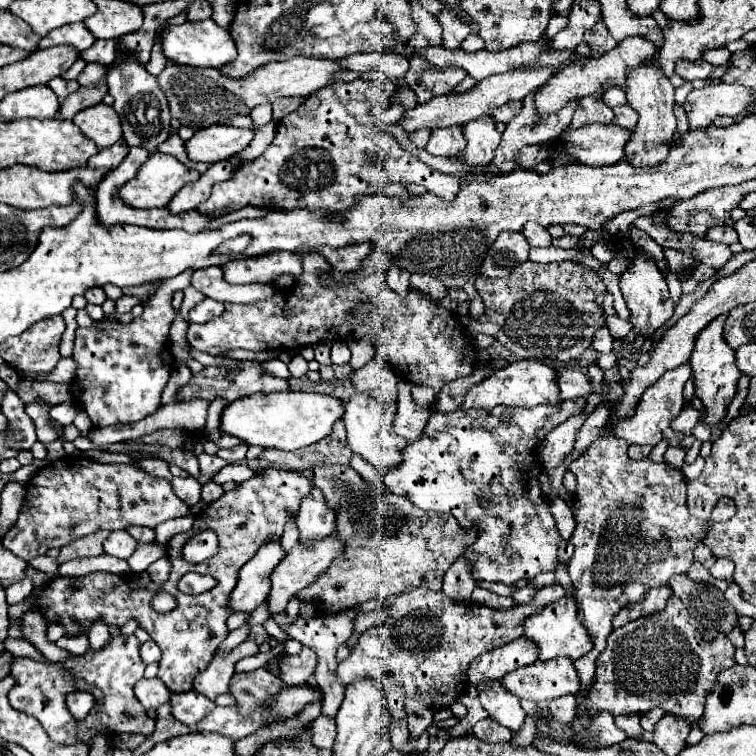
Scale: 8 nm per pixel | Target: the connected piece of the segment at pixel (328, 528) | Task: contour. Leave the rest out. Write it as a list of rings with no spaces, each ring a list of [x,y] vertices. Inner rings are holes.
[[[312,486],[312,492],[302,500],[296,522],[300,528],[300,538],[304,542],[314,542],[316,538],[332,534],[336,526],[336,514],[326,504],[322,490]]]

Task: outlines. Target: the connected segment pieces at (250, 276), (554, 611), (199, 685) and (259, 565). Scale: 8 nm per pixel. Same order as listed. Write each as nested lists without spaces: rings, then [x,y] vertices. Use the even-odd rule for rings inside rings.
[[[274,252],[270,256],[260,256],[252,260],[228,262],[224,268],[224,280],[228,284],[252,284],[252,282],[272,282],[280,274],[302,274],[302,252]]]
[[[564,596],[558,602],[552,602],[550,606],[544,606],[542,612],[530,616],[524,620],[524,636],[534,640],[540,648],[540,660],[552,660],[558,656],[568,656],[568,658],[582,658],[592,650],[592,638],[588,630],[578,622],[578,602],[574,596]]]
[[[246,640],[236,648],[232,648],[230,652],[216,654],[210,666],[202,674],[198,674],[198,678],[194,680],[194,690],[204,694],[210,700],[214,700],[218,694],[228,692],[228,684],[234,674],[236,662],[254,654],[258,654],[258,644],[254,640]]]
[[[274,538],[242,566],[238,584],[230,594],[230,608],[234,612],[252,612],[266,600],[266,594],[270,592],[270,570],[274,570],[284,556],[286,552],[280,538]]]

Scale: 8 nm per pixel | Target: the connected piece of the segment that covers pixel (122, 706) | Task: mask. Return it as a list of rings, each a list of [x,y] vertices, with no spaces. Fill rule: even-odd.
[[[112,636],[106,646],[100,650],[88,648],[82,656],[70,656],[64,662],[38,662],[30,658],[14,658],[10,664],[10,676],[14,678],[14,686],[8,694],[14,710],[34,716],[42,728],[48,732],[50,740],[62,746],[70,746],[76,742],[92,744],[92,738],[104,734],[108,738],[120,734],[142,734],[146,736],[146,710],[134,696],[134,684],[144,676],[146,664],[140,658],[140,640],[132,636]],[[84,680],[102,692],[102,702],[92,708],[92,714],[86,720],[74,720],[66,706],[66,696],[76,692],[76,682]],[[94,712],[98,716],[98,726],[102,730],[94,730]]]

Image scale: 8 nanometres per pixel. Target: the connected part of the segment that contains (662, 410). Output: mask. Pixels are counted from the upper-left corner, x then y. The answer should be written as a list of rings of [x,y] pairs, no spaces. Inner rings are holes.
[[[688,364],[666,370],[666,374],[662,374],[658,382],[654,382],[650,388],[646,388],[646,392],[642,394],[642,398],[636,406],[636,414],[632,418],[620,420],[612,432],[618,434],[618,438],[624,438],[628,444],[640,444],[640,446],[642,444],[650,444],[650,446],[658,444],[662,440],[662,430],[668,428],[670,422],[682,412],[682,406],[684,406],[682,390],[690,376],[692,376],[692,370]]]

